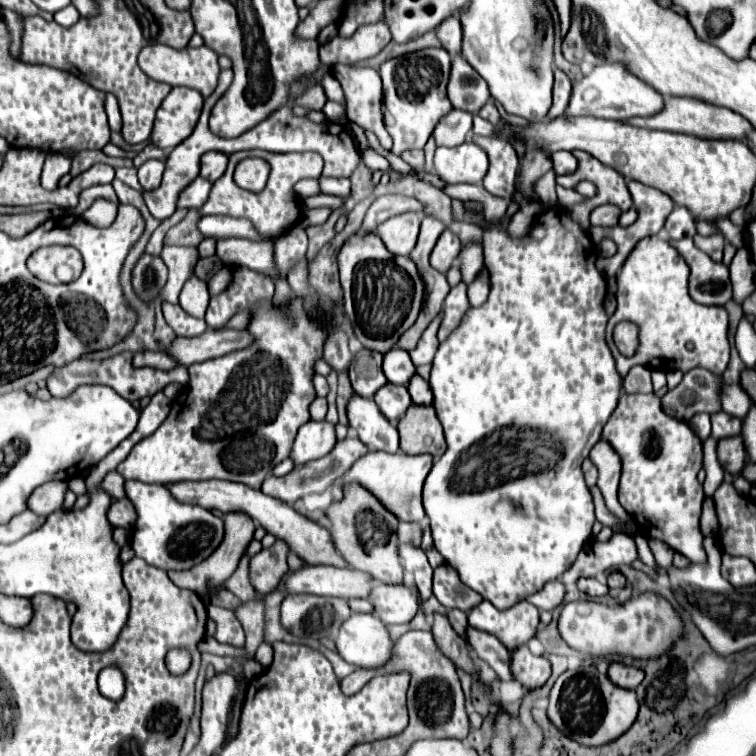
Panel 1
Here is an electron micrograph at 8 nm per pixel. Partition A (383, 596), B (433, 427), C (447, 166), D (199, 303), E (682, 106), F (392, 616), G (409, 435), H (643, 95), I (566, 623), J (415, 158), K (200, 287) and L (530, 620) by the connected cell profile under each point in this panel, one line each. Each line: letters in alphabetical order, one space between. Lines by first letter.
A F
B G
C
D K
E
H
I
J
L

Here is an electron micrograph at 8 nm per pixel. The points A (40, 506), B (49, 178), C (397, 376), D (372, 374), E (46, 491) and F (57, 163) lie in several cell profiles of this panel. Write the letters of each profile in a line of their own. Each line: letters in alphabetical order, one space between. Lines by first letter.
A E
B F
C
D

